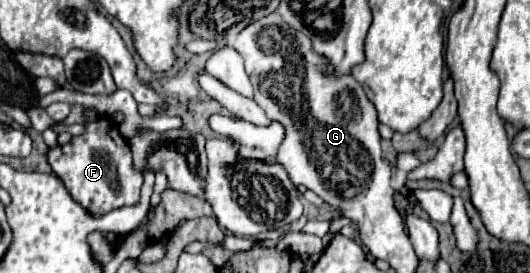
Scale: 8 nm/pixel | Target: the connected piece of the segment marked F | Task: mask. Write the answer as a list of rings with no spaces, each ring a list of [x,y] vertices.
[[[98,115],[96,119],[82,125],[82,135],[72,137],[66,145],[50,147],[48,151],[48,163],[52,165],[54,173],[64,181],[74,201],[80,203],[94,217],[100,217],[122,205],[138,203],[142,173],[134,167],[128,141],[122,139],[120,131],[108,117]]]

